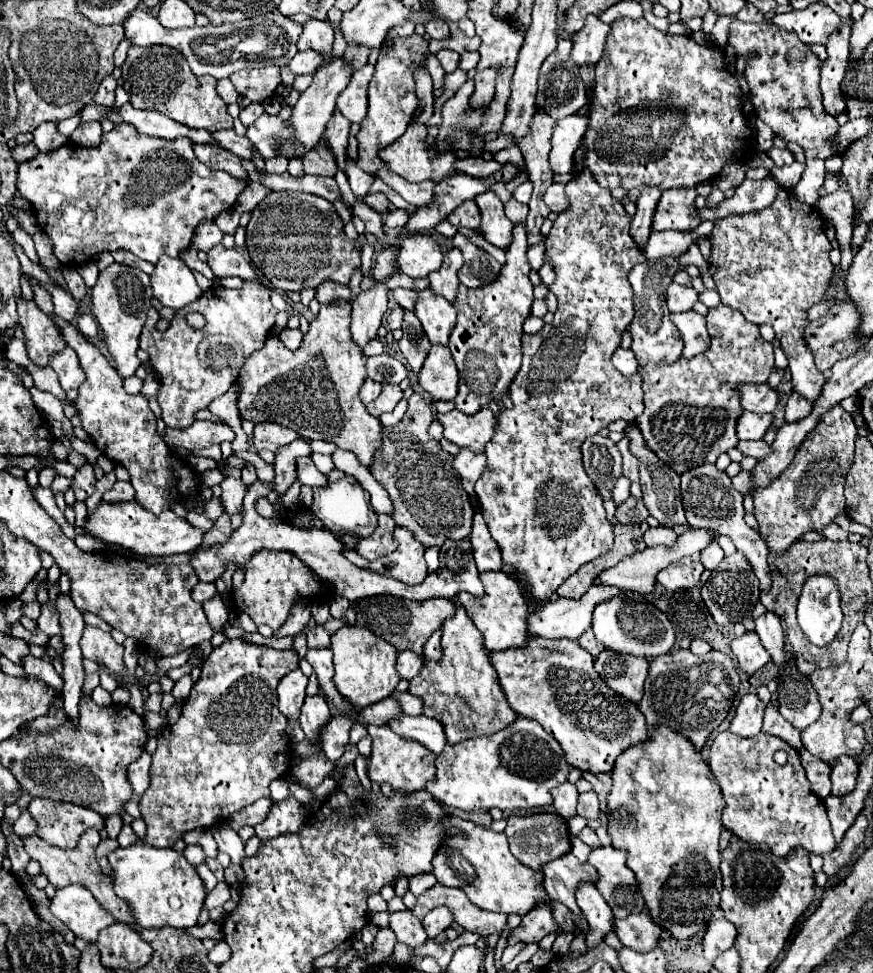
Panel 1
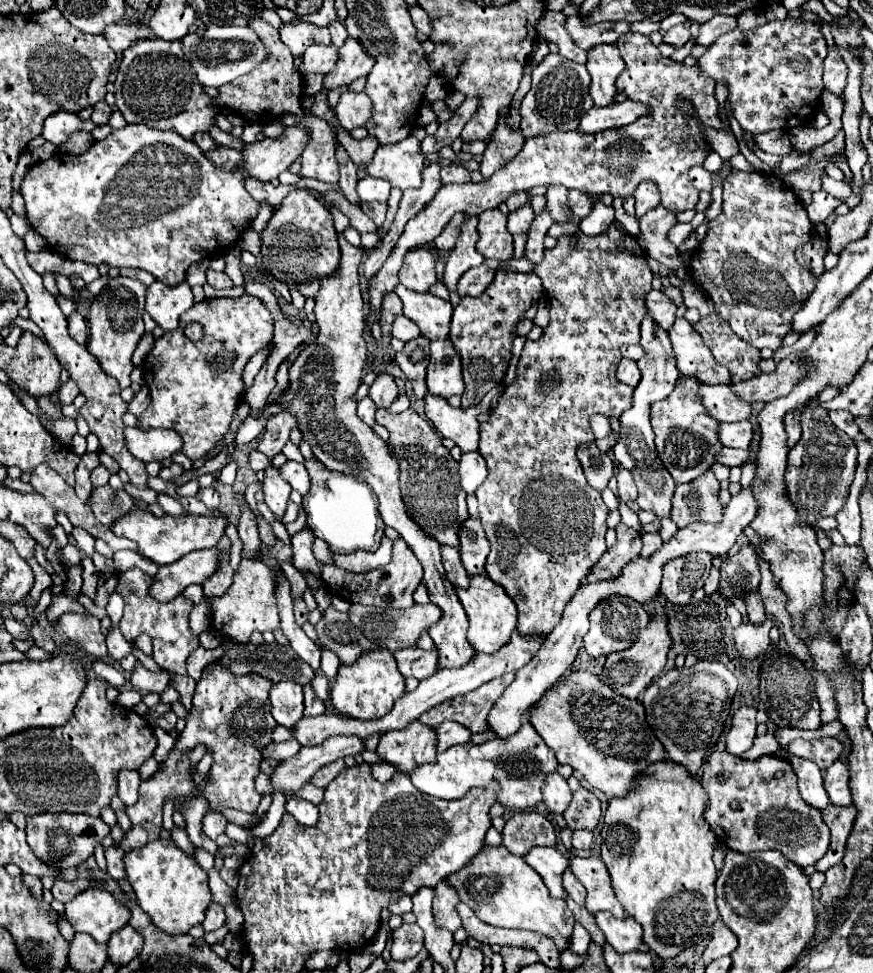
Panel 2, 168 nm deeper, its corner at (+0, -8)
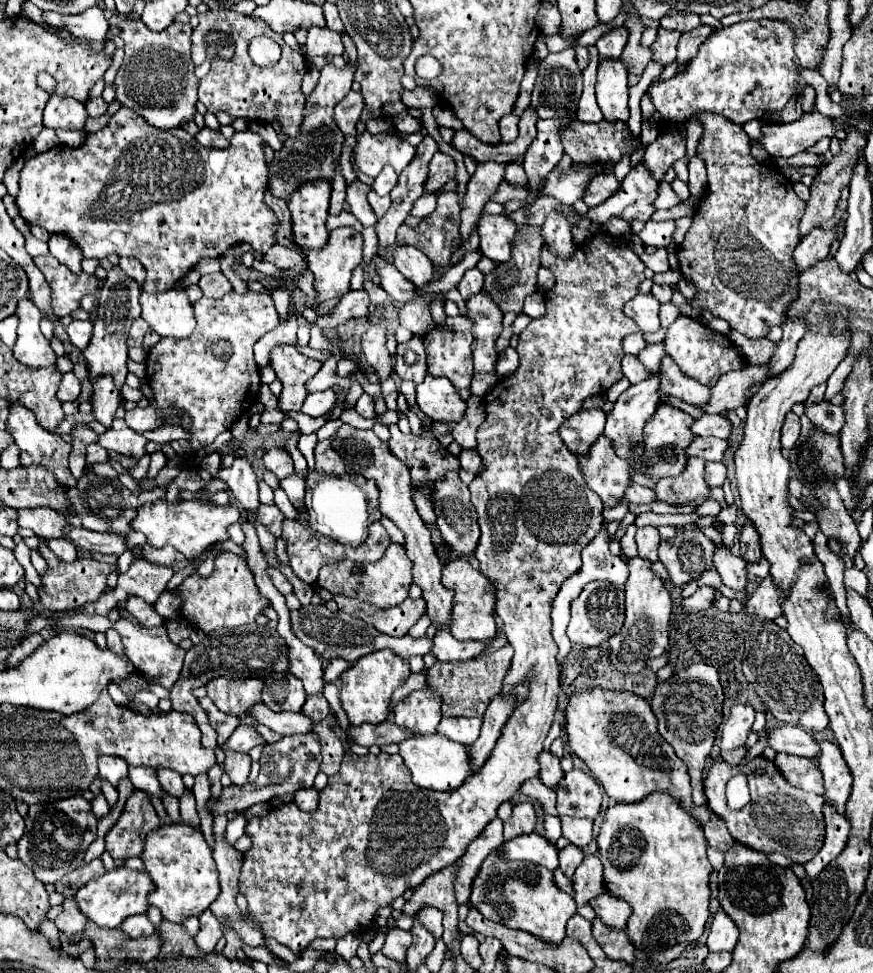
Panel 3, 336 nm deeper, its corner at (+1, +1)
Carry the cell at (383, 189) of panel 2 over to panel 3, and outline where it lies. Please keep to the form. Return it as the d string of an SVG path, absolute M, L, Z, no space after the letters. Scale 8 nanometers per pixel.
M384 167L384 169L378 173L378 177L374 179L372 191L374 191L376 195L388 195L388 193L392 191L392 187L396 185L396 179L398 179L398 175L394 173L394 169L392 169L392 167Z

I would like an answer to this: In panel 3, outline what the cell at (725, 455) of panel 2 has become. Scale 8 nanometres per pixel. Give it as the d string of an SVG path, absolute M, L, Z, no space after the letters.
M698 437L692 441L688 447L688 453L692 457L700 457L704 461L722 461L724 453L728 449L726 439L716 439L716 437Z

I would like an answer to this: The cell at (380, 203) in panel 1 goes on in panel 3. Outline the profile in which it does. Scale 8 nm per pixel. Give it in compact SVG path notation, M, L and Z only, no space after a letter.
M370 191L370 193L368 193L368 203L372 205L376 217L382 219L384 213L388 211L388 207L390 207L390 197L388 197L388 195L386 195L386 197L380 197L380 195L376 195L376 193Z

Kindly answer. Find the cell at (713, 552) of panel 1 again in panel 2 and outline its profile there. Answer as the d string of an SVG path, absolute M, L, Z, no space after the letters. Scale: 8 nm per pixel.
M711 570L711 574L709 574L709 578L707 578L707 582L705 582L705 586L703 586L703 590L705 590L705 596L709 598L711 594L715 594L717 592L717 588L719 588L719 570Z

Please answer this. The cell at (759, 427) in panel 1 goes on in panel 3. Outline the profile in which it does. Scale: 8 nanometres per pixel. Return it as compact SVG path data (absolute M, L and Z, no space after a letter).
M702 415L700 419L694 421L692 425L692 431L700 437L708 437L708 435L714 435L714 437L720 437L720 439L728 439L732 435L732 429L734 425L722 417L722 415Z

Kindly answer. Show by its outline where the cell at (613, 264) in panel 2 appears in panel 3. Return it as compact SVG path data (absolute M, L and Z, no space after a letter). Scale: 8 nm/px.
M596 233L592 235L590 239L586 239L586 243L580 243L576 247L576 251L570 255L570 257L558 257L554 253L550 253L548 245L542 247L542 257L540 257L540 265L546 265L556 283L550 291L544 293L544 299L546 299L546 315L534 319L526 331L520 333L520 341L518 341L518 355L520 355L520 367L518 371L508 377L508 379L502 379L498 381L498 385L492 387L492 391L488 393L488 397L484 397L486 401L486 421L478 427L478 433L476 433L476 439L478 439L478 453L486 465L486 469L482 473L478 473L474 477L474 481L470 483L470 493L472 493L472 505L476 507L476 513L478 513L478 525L480 525L480 531L482 531L482 537L478 541L478 547L476 547L476 559L480 561L480 571L484 575L488 575L496 587L496 615L500 619L500 623L504 623L504 635L508 637L510 645L514 647L514 657L512 657L512 665L506 673L506 679L504 679L504 685L502 685L502 693L510 693L512 687L516 683L522 683L522 681L528 681L530 683L530 693L528 697L514 709L512 717L508 719L494 751L490 753L488 761L484 763L484 767L476 773L476 775L470 775L464 785L460 785L460 789L454 789L454 791L448 791L448 793L440 793L440 791L432 791L432 789L420 789L412 783L410 779L410 773L404 765L404 759L400 755L388 755L388 753L380 753L380 755L354 755L354 753L346 753L344 761L342 761L342 767L336 775L332 775L328 779L328 785L320 791L320 805L318 805L318 811L316 813L304 813L300 811L294 803L284 803L284 805L278 805L274 807L266 817L258 819L258 817L252 817L246 825L246 833L252 837L252 847L244 853L244 863L242 863L242 875L240 875L240 893L248 899L248 911L252 915L252 919L256 919L264 931L266 937L274 937L278 943L286 945L288 949L292 949L294 953L300 953L308 947L308 943L316 937L334 937L334 939L340 939L344 937L346 933L362 933L362 931L368 931L372 927L372 921L374 921L374 915L380 907L386 907L390 905L396 897L404 895L404 891L408 889L416 889L426 877L430 877L432 873L438 873L440 869L444 867L450 867L452 863L456 863L462 855L464 855L464 849L470 845L470 841L474 841L478 837L478 833L496 817L496 809L500 803L508 801L514 797L514 793L518 791L520 783L530 779L530 777L536 777L538 775L538 755L542 751L542 743L546 739L546 733L550 729L550 725L554 723L556 719L556 699L558 699L558 687L560 687L560 673L558 673L558 663L556 663L556 653L558 653L558 647L554 643L554 637L552 637L552 619L550 619L550 611L552 611L552 601L560 589L560 585L570 577L574 575L580 565L582 565L582 549L598 535L600 527L602 527L602 501L600 497L588 489L586 481L584 481L584 475L582 475L582 469L580 469L580 463L578 459L570 453L570 449L564 445L564 441L560 439L560 425L576 415L580 409L582 409L582 403L584 399L588 397L594 397L594 395L604 395L616 381L622 379L622 371L620 371L620 359L624 357L624 351L622 351L622 337L630 335L630 333L636 333L638 331L638 325L636 321L632 321L630 317L626 317L624 313L624 303L630 301L636 293L638 293L638 285L644 281L644 269L646 265L642 263L642 259L630 249L630 245L626 243L628 239L626 237L612 237L608 233Z

